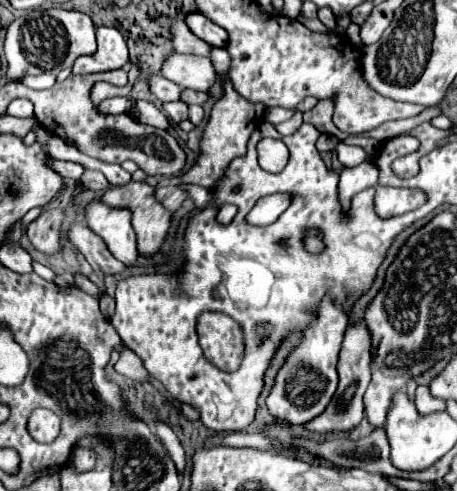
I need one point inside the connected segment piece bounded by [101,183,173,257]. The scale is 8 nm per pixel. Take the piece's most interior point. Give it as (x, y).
(151, 221)

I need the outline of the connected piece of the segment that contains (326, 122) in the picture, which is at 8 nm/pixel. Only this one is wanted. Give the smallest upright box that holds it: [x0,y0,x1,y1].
[303,99,346,141]

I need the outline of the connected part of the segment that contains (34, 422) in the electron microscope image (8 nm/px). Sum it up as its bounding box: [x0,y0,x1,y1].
[31,409,61,443]

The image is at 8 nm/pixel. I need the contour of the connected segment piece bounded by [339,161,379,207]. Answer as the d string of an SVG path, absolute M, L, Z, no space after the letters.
M361 163L353 169L343 169L339 179L339 203L345 207L351 203L351 197L367 187L377 187L379 169L375 163Z

